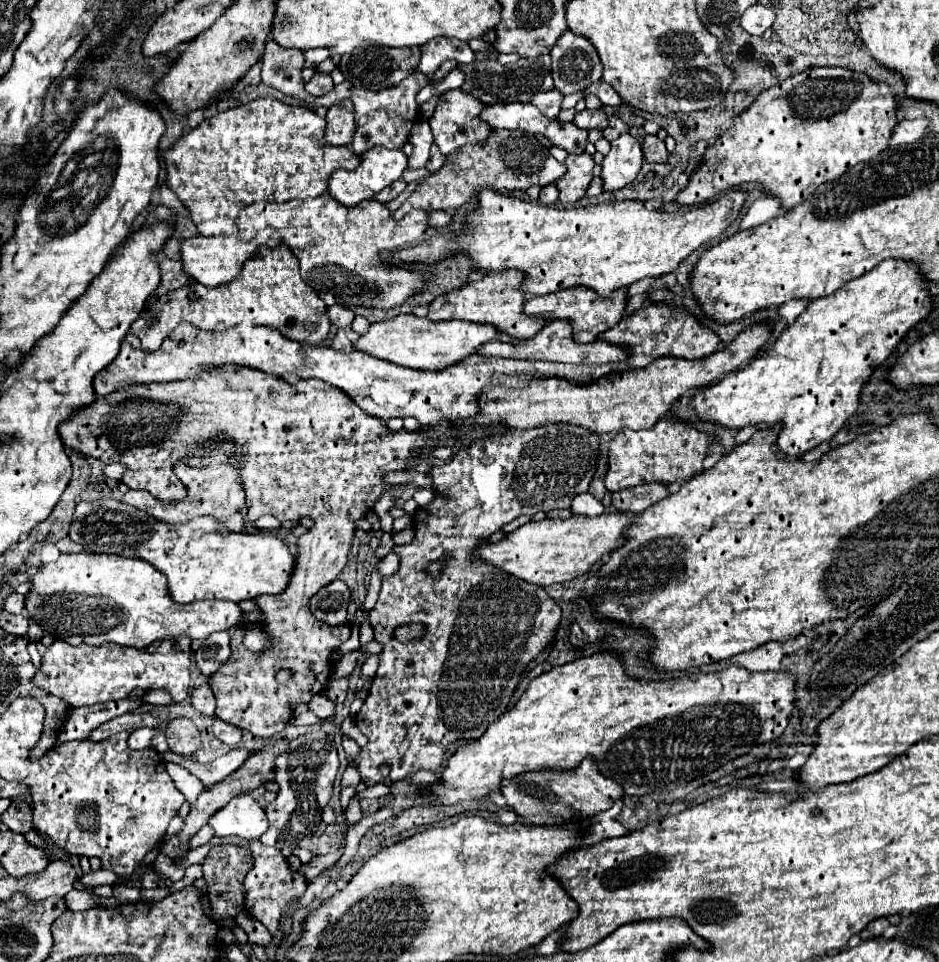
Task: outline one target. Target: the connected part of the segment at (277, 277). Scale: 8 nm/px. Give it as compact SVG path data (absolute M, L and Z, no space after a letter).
M285 244L275 248L261 248L248 260L241 274L217 288L205 288L201 284L189 284L179 290L167 292L149 310L131 324L131 332L141 340L143 350L159 350L161 342L179 322L191 322L201 330L225 330L237 324L255 324L277 328L283 336L303 342L319 344L329 332L327 306L317 292L307 286L299 276L299 262Z

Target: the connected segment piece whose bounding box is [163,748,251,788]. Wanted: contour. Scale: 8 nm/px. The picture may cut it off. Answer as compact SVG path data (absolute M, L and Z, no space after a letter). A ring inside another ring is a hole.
M233 748L227 754L219 756L215 762L211 762L209 766L201 766L197 762L185 760L183 756L177 756L173 752L165 752L163 758L165 762L177 762L181 766L185 766L191 774L195 774L197 778L201 778L201 782L205 784L205 788L211 788L213 784L217 784L219 780L227 778L231 772L235 772L247 758L251 756L251 750L247 748Z

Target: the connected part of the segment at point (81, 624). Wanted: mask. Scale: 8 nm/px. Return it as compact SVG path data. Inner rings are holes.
M81 552L81 554L61 554L57 562L49 562L49 564L41 564L37 574L29 578L29 584L31 584L31 590L27 592L27 600L25 600L25 612L27 616L39 624L45 632L49 634L57 634L57 636L63 636L63 634L71 634L75 632L75 638L89 638L95 646L97 644L103 644L103 642L117 642L117 644L125 644L125 646L135 646L135 648L147 648L151 642L155 640L163 640L163 638L173 638L173 636L179 636L179 634L185 634L189 638L207 638L209 634L213 632L219 632L219 630L237 630L239 626L243 628L245 632L245 646L253 652L261 652L263 646L271 640L271 636L261 628L261 626L243 626L239 620L243 616L243 612L239 610L239 606L235 602L213 602L213 600L205 600L205 602L193 602L189 606L181 606L177 602L171 600L171 596L167 594L167 578L157 572L157 568L149 566L149 562L145 560L139 560L139 558L123 558L123 556L117 556L117 554L87 554L87 552Z

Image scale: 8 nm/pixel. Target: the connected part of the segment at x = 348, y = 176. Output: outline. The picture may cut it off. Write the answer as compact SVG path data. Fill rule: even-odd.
M375 147L369 150L369 154L359 156L361 162L355 170L335 170L329 176L329 190L327 194L333 196L339 204L343 206L355 206L361 200L373 198L379 190L387 188L391 182L401 178L401 172L407 168L407 156L400 149L387 149L384 147Z

